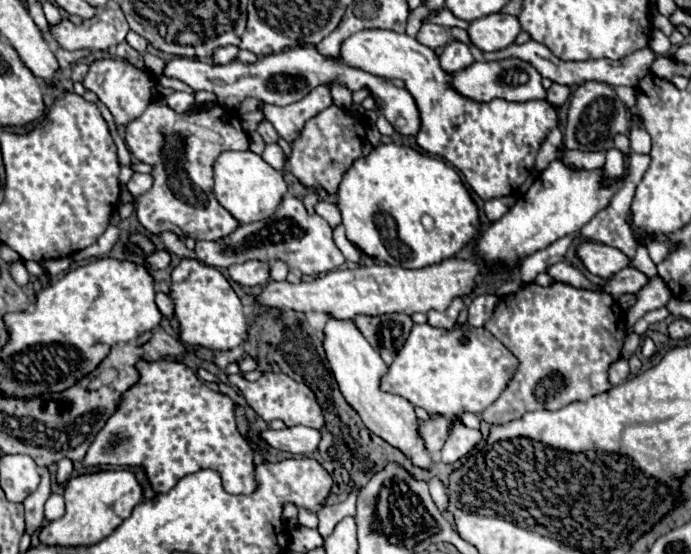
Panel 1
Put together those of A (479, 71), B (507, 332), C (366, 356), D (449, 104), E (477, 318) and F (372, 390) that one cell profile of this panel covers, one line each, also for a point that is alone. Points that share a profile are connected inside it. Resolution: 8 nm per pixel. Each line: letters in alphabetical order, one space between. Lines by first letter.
A
B
C F
D
E

